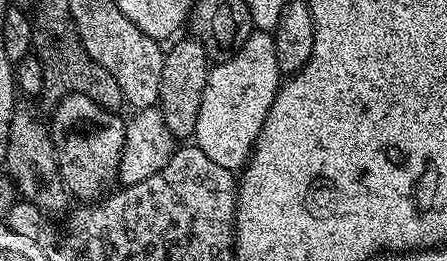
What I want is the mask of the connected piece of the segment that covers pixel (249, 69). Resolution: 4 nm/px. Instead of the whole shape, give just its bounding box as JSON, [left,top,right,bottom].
[193,29,280,173]

